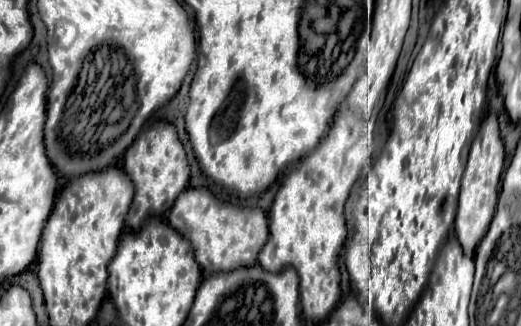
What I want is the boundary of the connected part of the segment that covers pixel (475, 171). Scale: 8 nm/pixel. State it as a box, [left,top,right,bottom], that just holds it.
[455,113,505,255]

